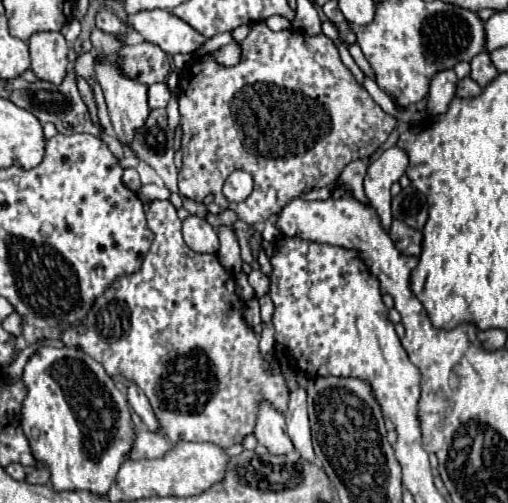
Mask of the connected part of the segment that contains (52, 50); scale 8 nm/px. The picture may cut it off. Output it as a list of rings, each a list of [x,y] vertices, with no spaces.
[[[35,33],[29,39],[31,69],[41,81],[59,85],[67,75],[67,41],[61,33]]]

